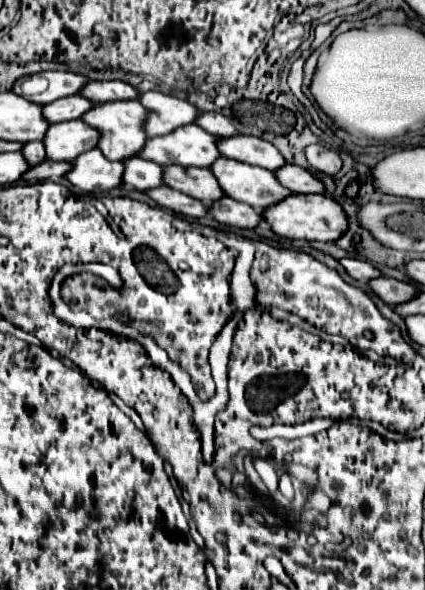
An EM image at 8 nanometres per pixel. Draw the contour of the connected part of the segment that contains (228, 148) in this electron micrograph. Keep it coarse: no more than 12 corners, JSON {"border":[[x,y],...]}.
{"border":[[254,136],[218,138],[222,156],[266,168],[282,154]]}

